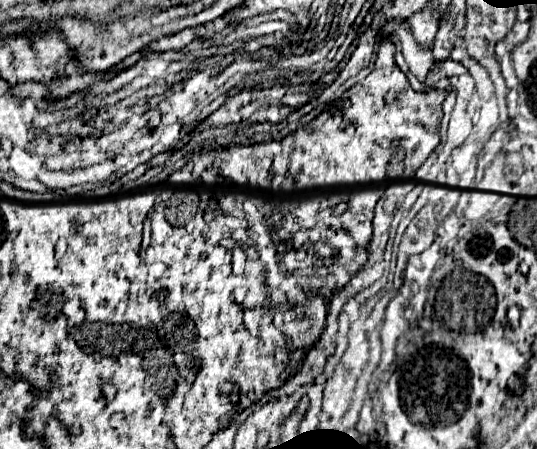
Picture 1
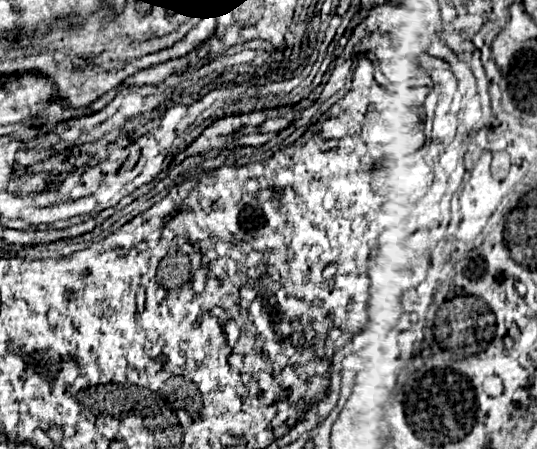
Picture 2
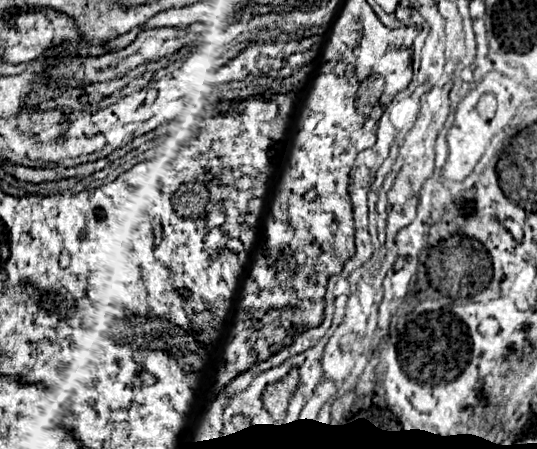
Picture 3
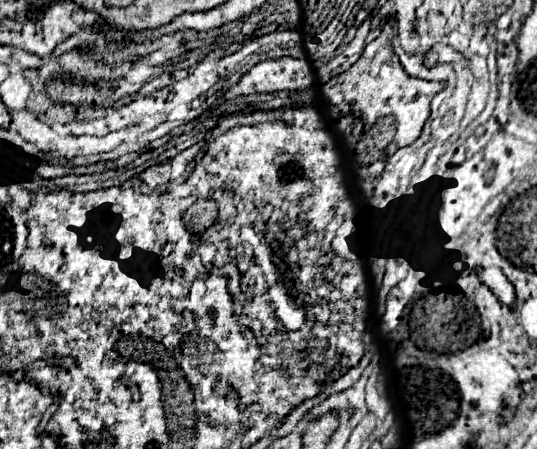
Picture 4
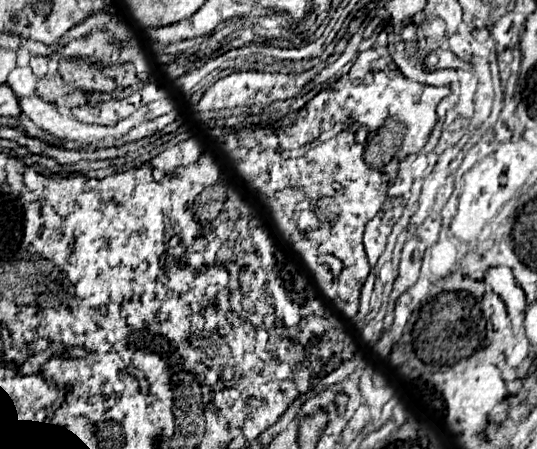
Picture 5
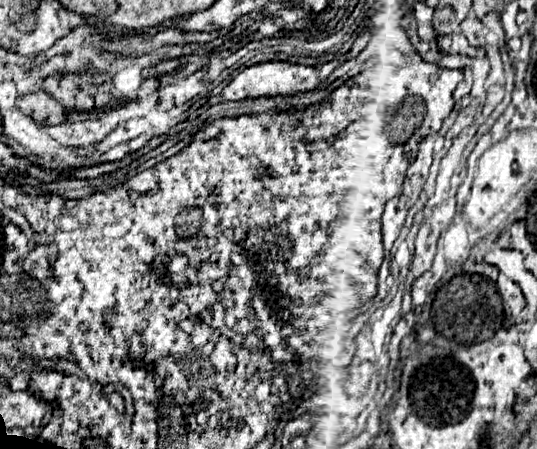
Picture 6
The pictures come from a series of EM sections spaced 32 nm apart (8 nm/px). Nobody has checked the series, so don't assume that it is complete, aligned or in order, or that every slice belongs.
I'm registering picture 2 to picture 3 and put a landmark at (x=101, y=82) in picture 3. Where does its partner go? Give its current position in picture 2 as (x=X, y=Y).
(x=86, y=140)

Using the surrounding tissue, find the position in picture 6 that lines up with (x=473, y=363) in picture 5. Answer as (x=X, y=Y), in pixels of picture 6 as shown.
(x=495, y=341)

